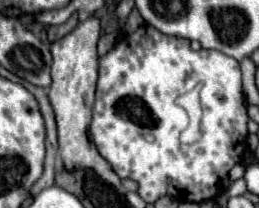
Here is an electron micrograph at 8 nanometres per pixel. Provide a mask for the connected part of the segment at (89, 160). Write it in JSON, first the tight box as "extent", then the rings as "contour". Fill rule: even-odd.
{"extent":[50,16,120,186],"contour":[[[96,16],[86,18],[84,22],[78,22],[78,26],[66,34],[64,38],[50,44],[52,50],[52,86],[50,86],[50,104],[56,114],[58,122],[58,144],[60,154],[66,170],[72,168],[94,168],[94,172],[110,182],[112,186],[120,186],[118,174],[114,174],[112,166],[96,152],[88,128],[92,118],[92,104],[94,104],[94,92],[96,92],[96,80],[98,80],[98,54],[96,44],[100,38],[100,20]]]}

